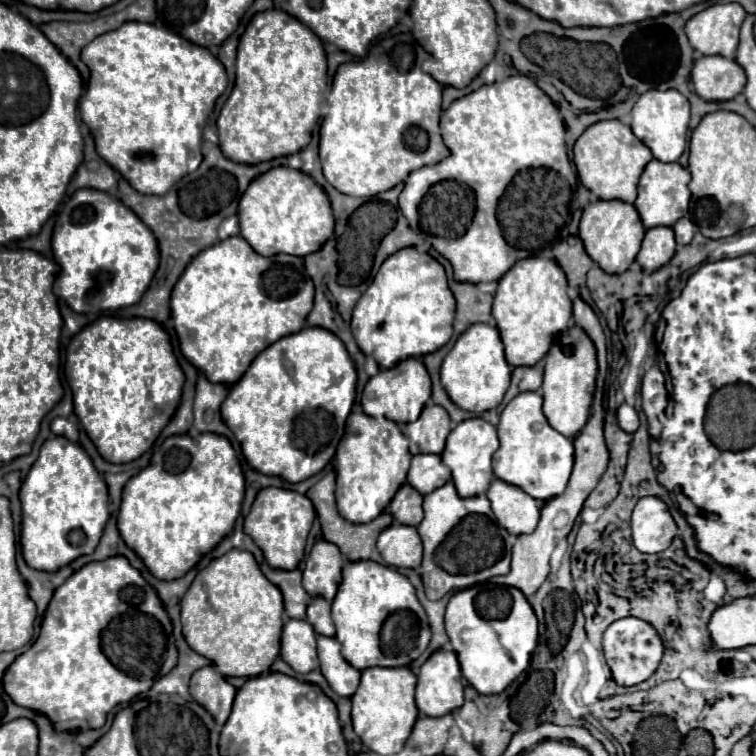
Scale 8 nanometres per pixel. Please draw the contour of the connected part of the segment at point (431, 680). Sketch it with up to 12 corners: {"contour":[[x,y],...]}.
{"contour":[[439,649],[421,665],[415,703],[429,717],[463,705],[461,667]]}

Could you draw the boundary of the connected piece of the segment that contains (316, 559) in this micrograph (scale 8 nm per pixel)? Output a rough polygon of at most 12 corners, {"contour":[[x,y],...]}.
{"contour":[[319,539],[305,563],[305,591],[333,601],[343,555]]}

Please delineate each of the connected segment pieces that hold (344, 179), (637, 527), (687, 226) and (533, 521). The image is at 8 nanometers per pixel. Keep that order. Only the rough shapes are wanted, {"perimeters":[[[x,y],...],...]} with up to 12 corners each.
{"perimeters":[[[427,53],[339,65],[323,175],[373,197],[449,155]],[[643,497],[631,517],[641,553],[665,551],[677,535],[669,507]],[[691,219],[673,225],[677,245],[687,245],[695,235]],[[495,479],[487,491],[499,525],[511,535],[533,533],[539,503]]]}

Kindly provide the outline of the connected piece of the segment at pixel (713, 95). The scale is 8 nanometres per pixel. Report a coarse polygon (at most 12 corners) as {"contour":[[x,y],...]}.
{"contour":[[721,55],[691,69],[695,93],[729,101],[745,87],[745,71]]}

